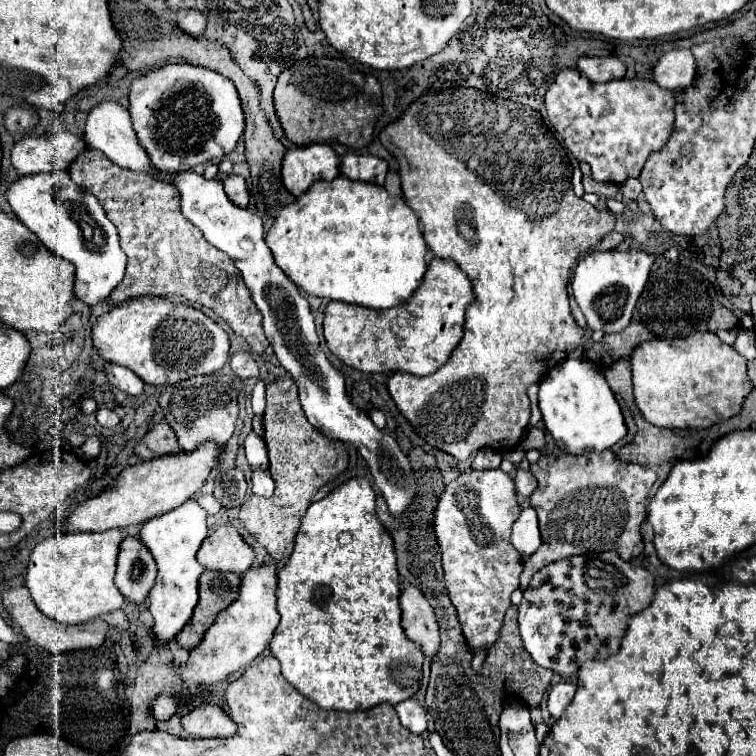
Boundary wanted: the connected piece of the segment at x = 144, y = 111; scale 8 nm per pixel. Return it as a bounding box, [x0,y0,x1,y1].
[130,62,244,172]

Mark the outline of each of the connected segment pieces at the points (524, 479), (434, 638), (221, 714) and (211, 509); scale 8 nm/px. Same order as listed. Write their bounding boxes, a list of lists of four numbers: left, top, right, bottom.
[[516,470,536,498],[400,588,440,658],[182,704,236,738],[196,496,220,514]]

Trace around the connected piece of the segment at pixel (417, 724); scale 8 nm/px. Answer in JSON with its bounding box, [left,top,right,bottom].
[394,698,426,734]

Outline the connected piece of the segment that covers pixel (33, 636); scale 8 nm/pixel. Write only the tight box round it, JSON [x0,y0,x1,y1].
[4,586,106,652]

